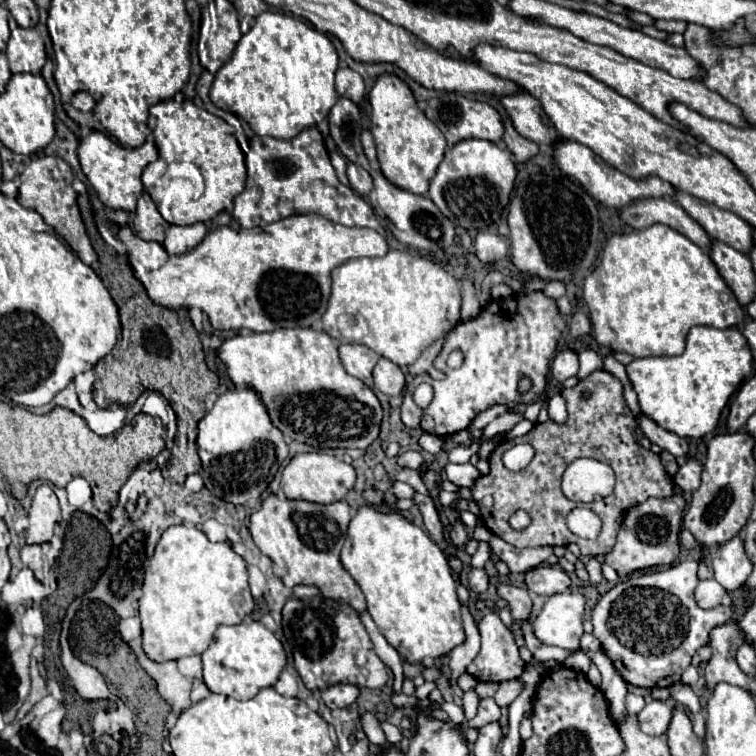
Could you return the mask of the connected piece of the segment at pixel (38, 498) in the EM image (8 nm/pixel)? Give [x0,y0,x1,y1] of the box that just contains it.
[26,484,60,544]

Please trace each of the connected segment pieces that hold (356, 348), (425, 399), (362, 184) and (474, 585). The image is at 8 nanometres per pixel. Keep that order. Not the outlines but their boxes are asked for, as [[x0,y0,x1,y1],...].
[[338,344,380,380],[413,383,433,408],[348,164,372,196],[468,568,488,594]]

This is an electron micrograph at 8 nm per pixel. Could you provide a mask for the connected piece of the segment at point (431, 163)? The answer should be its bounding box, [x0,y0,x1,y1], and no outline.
[368,74,446,194]

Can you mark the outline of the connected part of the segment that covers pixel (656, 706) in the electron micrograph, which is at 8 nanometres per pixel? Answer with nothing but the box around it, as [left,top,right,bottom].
[638,700,672,736]

